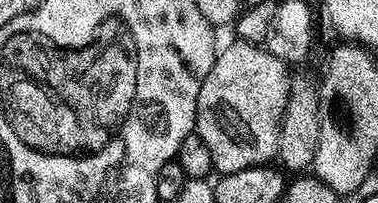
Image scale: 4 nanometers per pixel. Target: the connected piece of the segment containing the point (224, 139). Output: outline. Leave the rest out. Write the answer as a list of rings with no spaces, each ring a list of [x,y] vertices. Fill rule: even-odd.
[[[239,38],[233,39],[233,41],[233,44],[228,44],[225,48],[223,45],[223,47],[217,51],[214,66],[210,70],[210,74],[206,74],[206,78],[202,82],[202,90],[198,90],[198,106],[196,107],[196,127],[194,131],[202,138],[202,142],[206,142],[207,148],[210,149],[213,169],[215,169],[220,176],[234,174],[238,170],[246,170],[247,168],[258,168],[276,160],[280,123],[284,117],[286,102],[288,101],[288,91],[290,90],[290,71],[288,72],[290,68],[287,63],[275,57],[274,54],[268,51],[267,47],[259,44],[248,44],[245,40]]]

